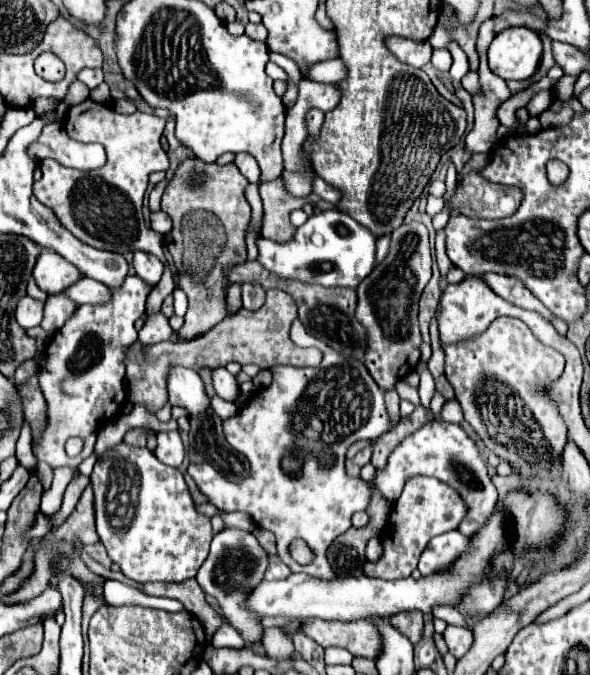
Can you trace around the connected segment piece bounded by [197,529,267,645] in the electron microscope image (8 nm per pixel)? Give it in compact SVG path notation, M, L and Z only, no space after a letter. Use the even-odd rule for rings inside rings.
M223 529L213 537L211 553L197 573L197 581L201 589L219 601L229 625L241 631L247 645L259 643L263 637L261 621L255 617L255 613L247 613L243 605L245 605L247 593L251 593L251 589L255 589L255 585L263 581L265 569L267 569L267 553L255 539L255 535L241 529Z

